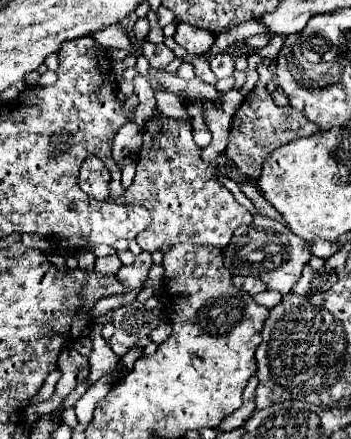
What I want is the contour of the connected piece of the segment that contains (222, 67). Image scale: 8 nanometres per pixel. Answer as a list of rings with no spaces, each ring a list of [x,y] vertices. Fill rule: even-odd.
[[[216,54],[210,58],[210,68],[216,78],[228,78],[234,72],[234,58],[228,54]]]

